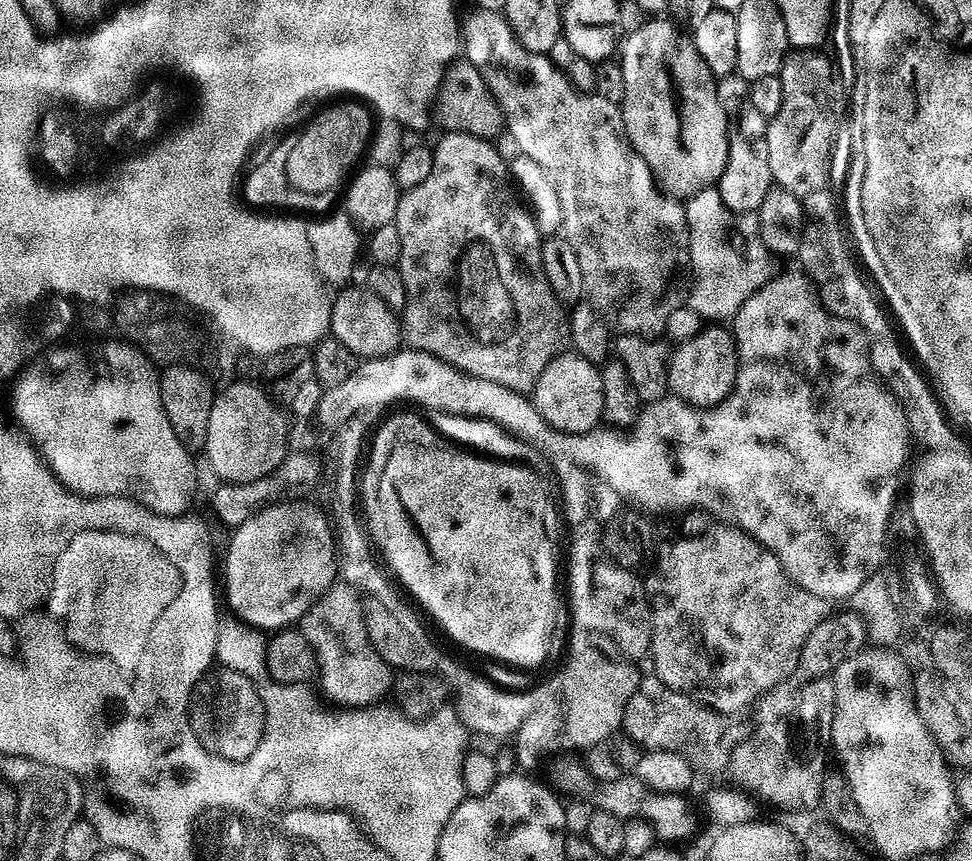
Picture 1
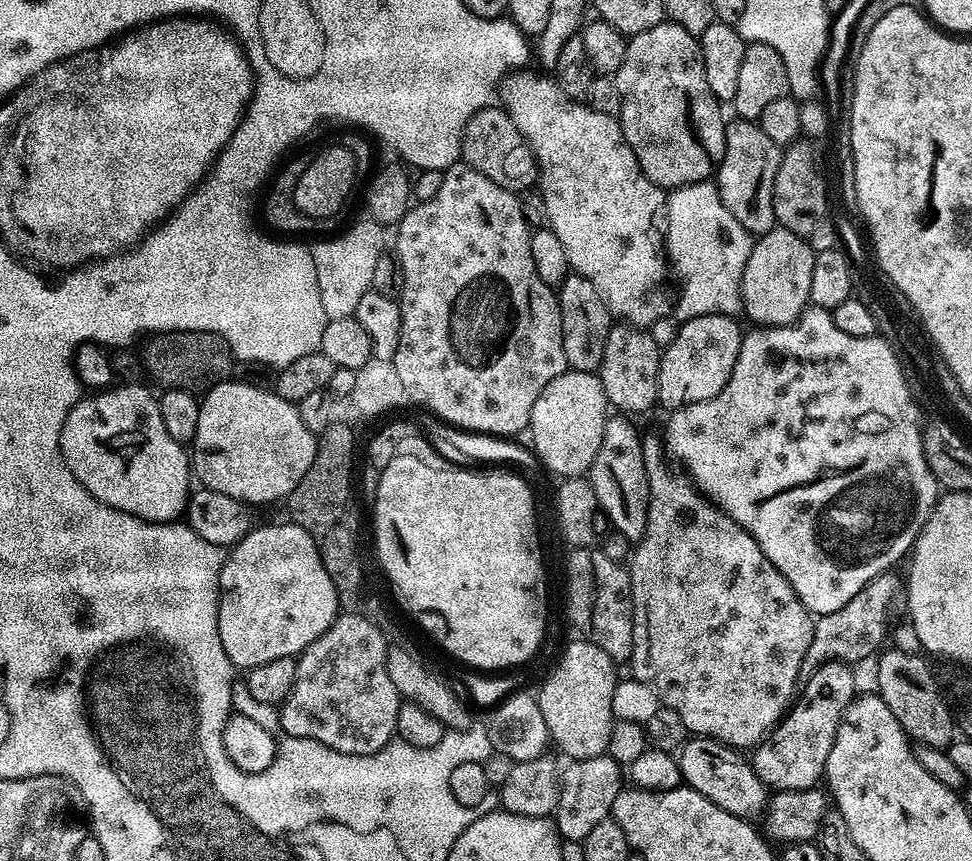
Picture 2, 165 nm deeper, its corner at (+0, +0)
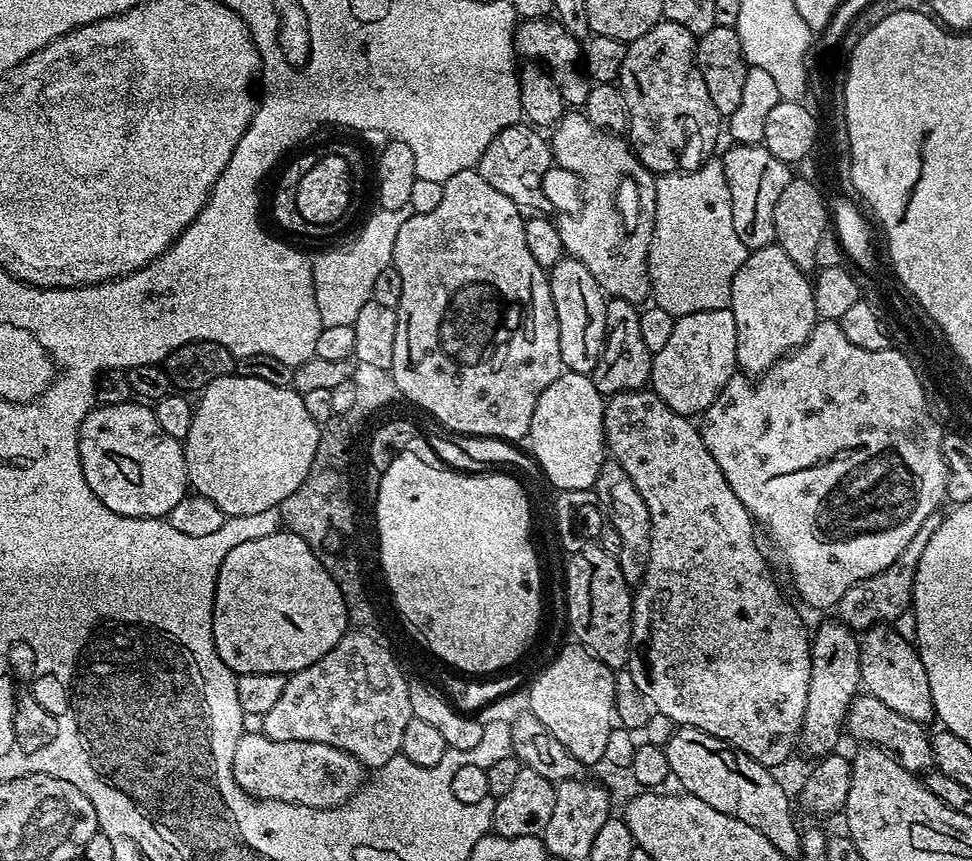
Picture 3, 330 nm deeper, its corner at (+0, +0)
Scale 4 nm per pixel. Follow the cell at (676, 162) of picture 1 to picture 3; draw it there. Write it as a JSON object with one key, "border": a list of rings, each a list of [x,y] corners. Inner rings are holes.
{"border":[[[661,19],[642,38],[631,41],[626,50],[626,58],[622,61],[622,70],[618,87],[624,96],[625,110],[628,114],[626,129],[630,147],[636,159],[655,174],[676,174],[693,172],[704,165],[705,160],[713,155],[716,139],[722,136],[722,117],[714,110],[714,102],[710,102],[710,93],[706,91],[706,82],[702,82],[702,74],[696,65],[697,37],[686,30],[686,26],[678,26],[678,22]]]}

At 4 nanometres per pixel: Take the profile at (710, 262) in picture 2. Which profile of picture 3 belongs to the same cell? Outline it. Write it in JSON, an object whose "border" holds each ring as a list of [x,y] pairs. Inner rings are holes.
{"border":[[[709,158],[693,172],[661,175],[655,186],[656,225],[652,227],[652,245],[648,247],[648,279],[655,307],[666,310],[674,317],[729,307],[732,279],[734,274],[738,274],[750,249],[742,246],[742,238],[738,238],[734,230],[734,214],[723,163],[719,159]]]}

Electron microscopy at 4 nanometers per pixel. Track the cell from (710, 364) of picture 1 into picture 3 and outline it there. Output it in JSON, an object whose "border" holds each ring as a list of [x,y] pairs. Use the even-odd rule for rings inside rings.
{"border":[[[731,307],[719,308],[718,310],[702,310],[694,314],[676,317],[674,334],[670,334],[666,347],[658,350],[652,357],[652,379],[650,381],[651,391],[670,410],[674,410],[679,416],[689,418],[702,414],[716,401],[718,394],[730,382],[732,376],[737,375],[738,365],[736,362],[736,323]]]}

